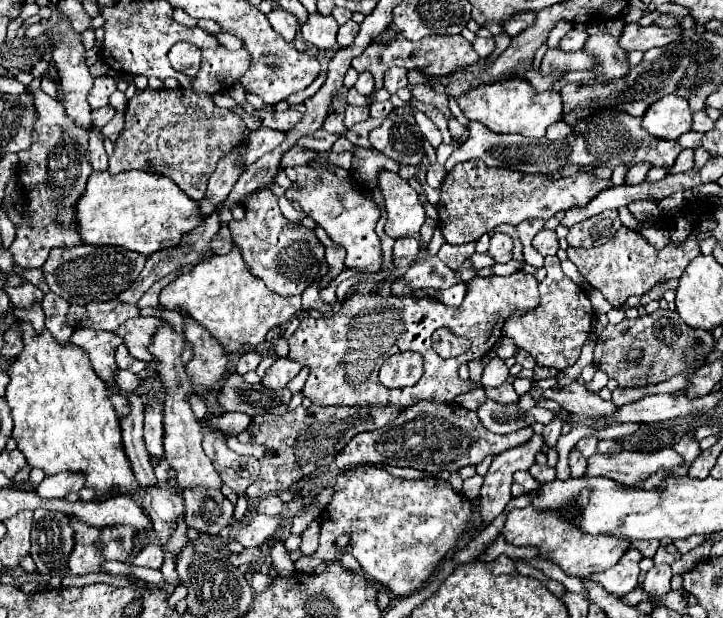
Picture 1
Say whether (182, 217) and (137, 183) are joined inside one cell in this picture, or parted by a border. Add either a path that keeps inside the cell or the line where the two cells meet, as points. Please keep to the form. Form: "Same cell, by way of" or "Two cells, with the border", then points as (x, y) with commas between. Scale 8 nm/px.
Same cell, by way of (151, 211)

